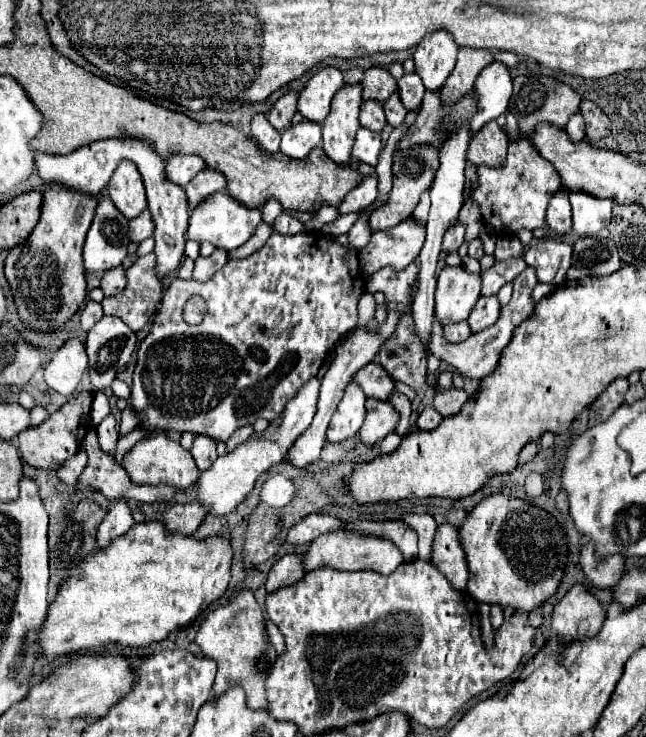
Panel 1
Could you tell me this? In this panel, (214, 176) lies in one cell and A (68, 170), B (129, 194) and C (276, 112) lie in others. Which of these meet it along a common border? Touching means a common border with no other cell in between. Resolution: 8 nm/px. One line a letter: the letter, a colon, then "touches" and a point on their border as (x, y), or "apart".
A: touches (187, 199)
B: apart
C: apart

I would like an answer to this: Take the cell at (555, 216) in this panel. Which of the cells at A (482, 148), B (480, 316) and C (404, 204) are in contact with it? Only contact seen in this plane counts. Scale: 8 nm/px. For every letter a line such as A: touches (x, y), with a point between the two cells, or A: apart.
A: apart
B: apart
C: apart

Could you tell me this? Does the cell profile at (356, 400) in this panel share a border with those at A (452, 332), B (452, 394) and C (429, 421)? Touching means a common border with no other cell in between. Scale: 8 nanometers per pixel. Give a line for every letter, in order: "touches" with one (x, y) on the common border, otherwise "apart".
A: apart
B: apart
C: apart

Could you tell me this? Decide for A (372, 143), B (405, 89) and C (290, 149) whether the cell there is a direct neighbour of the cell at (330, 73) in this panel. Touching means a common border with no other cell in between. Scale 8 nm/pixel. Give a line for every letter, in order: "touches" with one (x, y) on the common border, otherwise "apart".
A: apart
B: apart
C: touches (313, 121)

